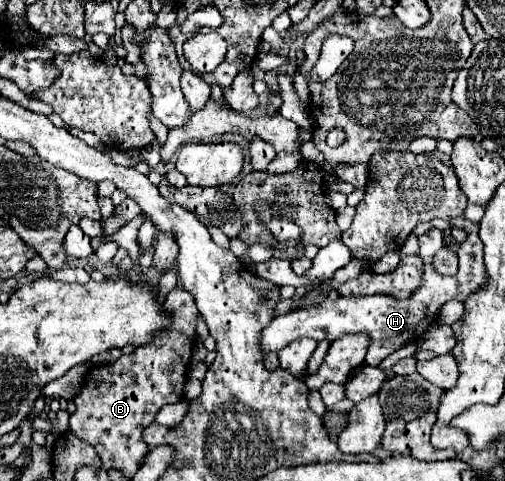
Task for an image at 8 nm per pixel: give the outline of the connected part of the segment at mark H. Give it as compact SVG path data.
M464 217L454 219L456 227L462 227L468 231L468 239L458 249L458 275L442 276L436 273L432 264L432 257L444 246L444 231L432 228L419 239L419 256L424 261L424 273L420 287L408 297L408 299L396 299L392 295L364 295L364 297L336 297L336 299L320 299L318 303L304 305L298 309L292 309L290 313L272 319L272 323L262 331L262 353L278 353L288 343L292 343L298 337L310 337L316 341L328 339L334 341L342 337L344 333L364 333L370 339L368 351L366 351L366 363L378 367L388 355L398 351L410 341L418 341L424 331L428 329L428 323L436 319L440 307L452 299L462 301L484 283L484 249L480 243L480 237L476 235L478 223L472 223Z

